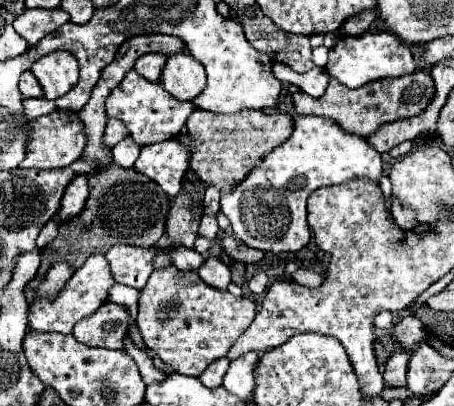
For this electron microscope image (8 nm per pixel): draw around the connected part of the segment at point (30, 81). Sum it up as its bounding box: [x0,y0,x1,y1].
[20,72,42,98]

